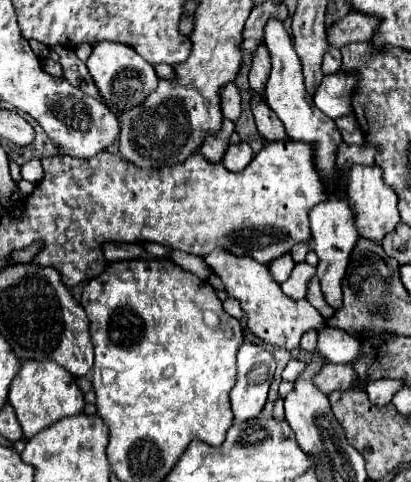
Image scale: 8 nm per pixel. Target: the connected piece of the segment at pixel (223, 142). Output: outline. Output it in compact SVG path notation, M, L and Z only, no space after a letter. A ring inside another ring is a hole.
M224 120L222 124L222 132L210 140L206 140L206 144L202 144L202 156L212 162L212 164L218 164L222 162L222 156L226 154L228 146L230 146L230 136L234 132L234 122L230 120Z

